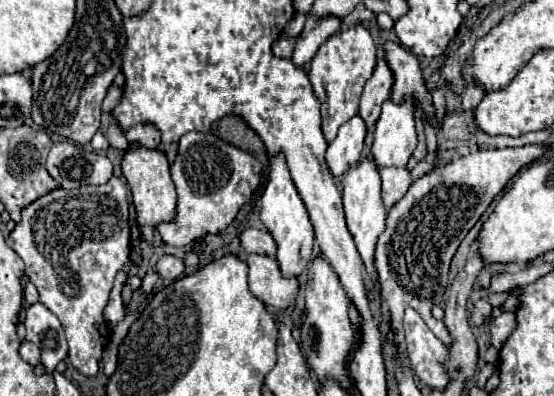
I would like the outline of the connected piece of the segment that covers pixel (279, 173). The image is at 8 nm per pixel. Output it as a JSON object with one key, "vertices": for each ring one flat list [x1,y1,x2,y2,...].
{"vertices":[[283,152,271,156,269,164,271,164,269,180,261,194,261,222,267,226,267,230,273,234,273,238,277,242,277,262,281,266,281,272,285,276,299,276,305,270,311,250,313,250,313,244,315,244,313,226,311,226,307,208,291,180]]}

